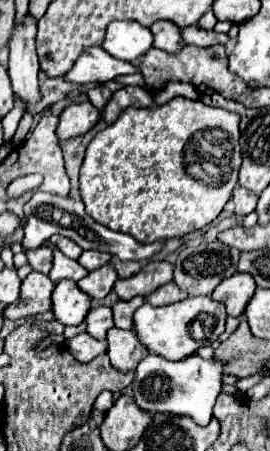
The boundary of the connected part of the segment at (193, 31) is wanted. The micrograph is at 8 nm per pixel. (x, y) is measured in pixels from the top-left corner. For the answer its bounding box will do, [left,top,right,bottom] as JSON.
[182,26,228,48]

